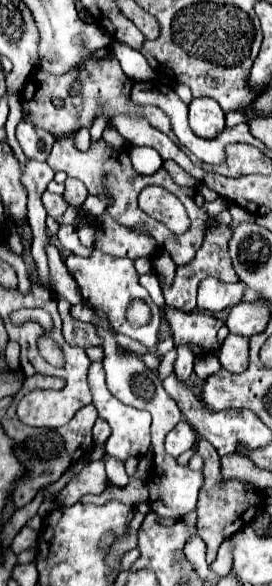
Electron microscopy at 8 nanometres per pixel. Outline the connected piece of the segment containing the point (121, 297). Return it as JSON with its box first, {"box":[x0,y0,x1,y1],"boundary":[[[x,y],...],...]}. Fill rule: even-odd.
{"box":[66,248,163,358],"boundary":[[[94,248],[94,252],[92,252],[90,258],[68,256],[66,266],[68,266],[70,274],[74,276],[78,288],[80,288],[80,294],[84,296],[86,304],[90,304],[90,306],[102,306],[102,310],[106,310],[108,320],[110,320],[110,324],[112,324],[112,328],[116,332],[130,336],[132,340],[144,344],[150,350],[150,354],[162,358],[162,354],[156,350],[156,346],[158,346],[158,328],[160,328],[163,319],[162,310],[152,302],[150,294],[138,284],[138,272],[134,270],[134,262],[130,258],[116,258],[116,256],[104,254],[104,252],[100,252],[100,250]],[[136,298],[144,300],[152,308],[152,322],[146,324],[146,326],[140,326],[140,328],[134,328],[134,326],[130,326],[126,322],[126,308]]]}

